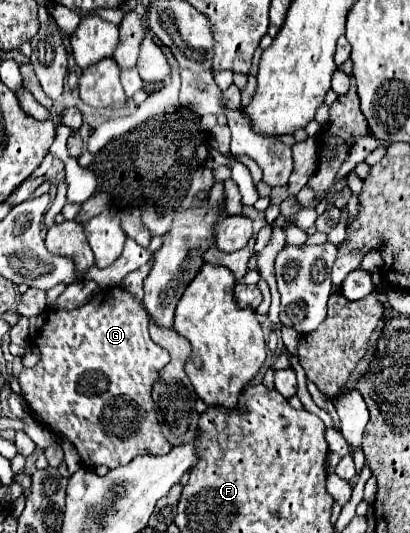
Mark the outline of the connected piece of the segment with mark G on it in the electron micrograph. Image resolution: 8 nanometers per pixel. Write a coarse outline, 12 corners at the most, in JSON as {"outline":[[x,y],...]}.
{"outline":[[132,293],[30,317],[30,411],[86,467],[172,449]]}

